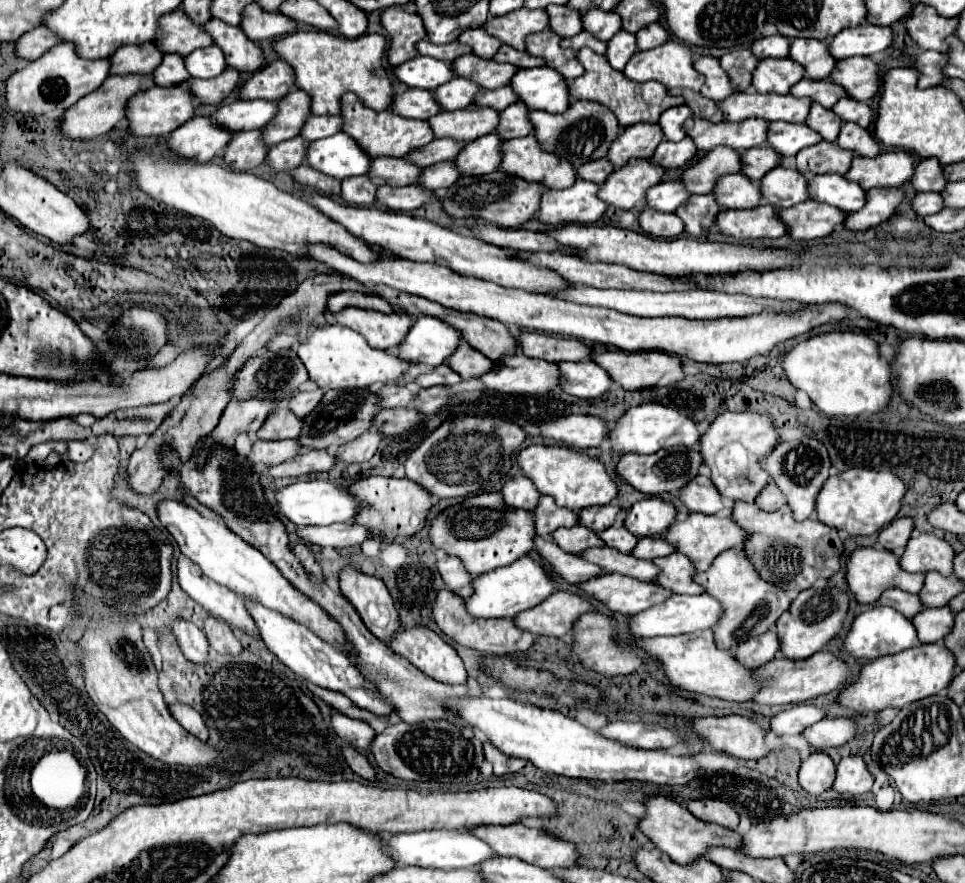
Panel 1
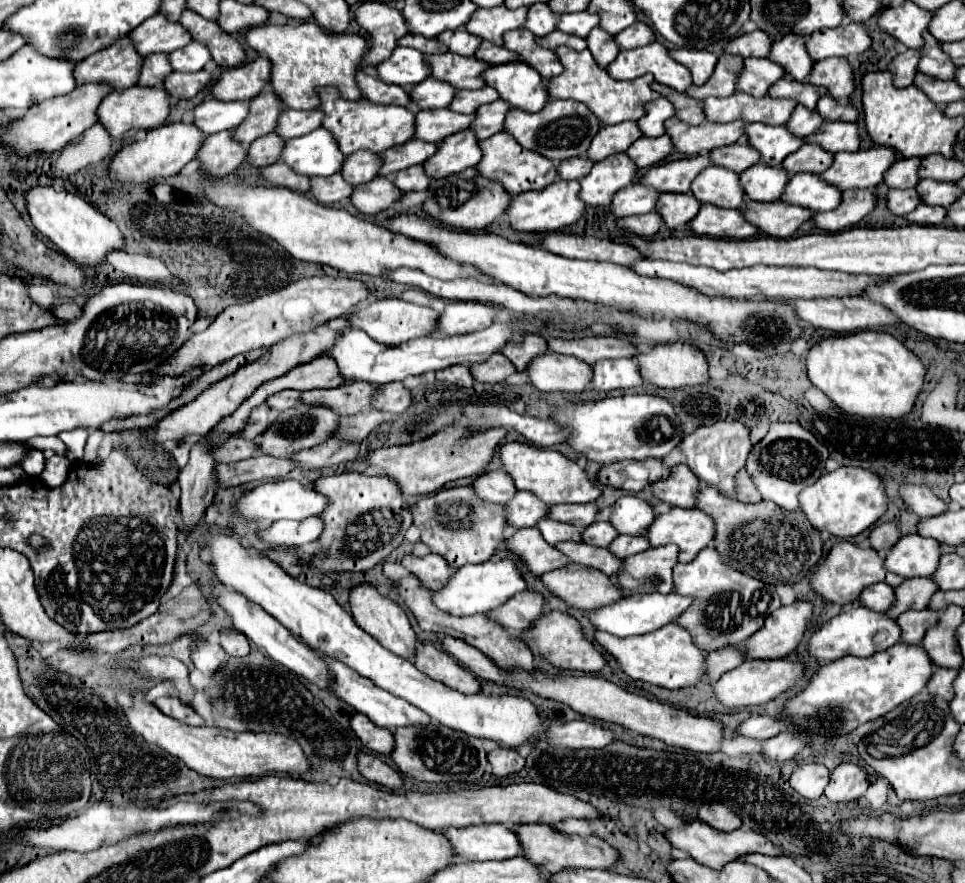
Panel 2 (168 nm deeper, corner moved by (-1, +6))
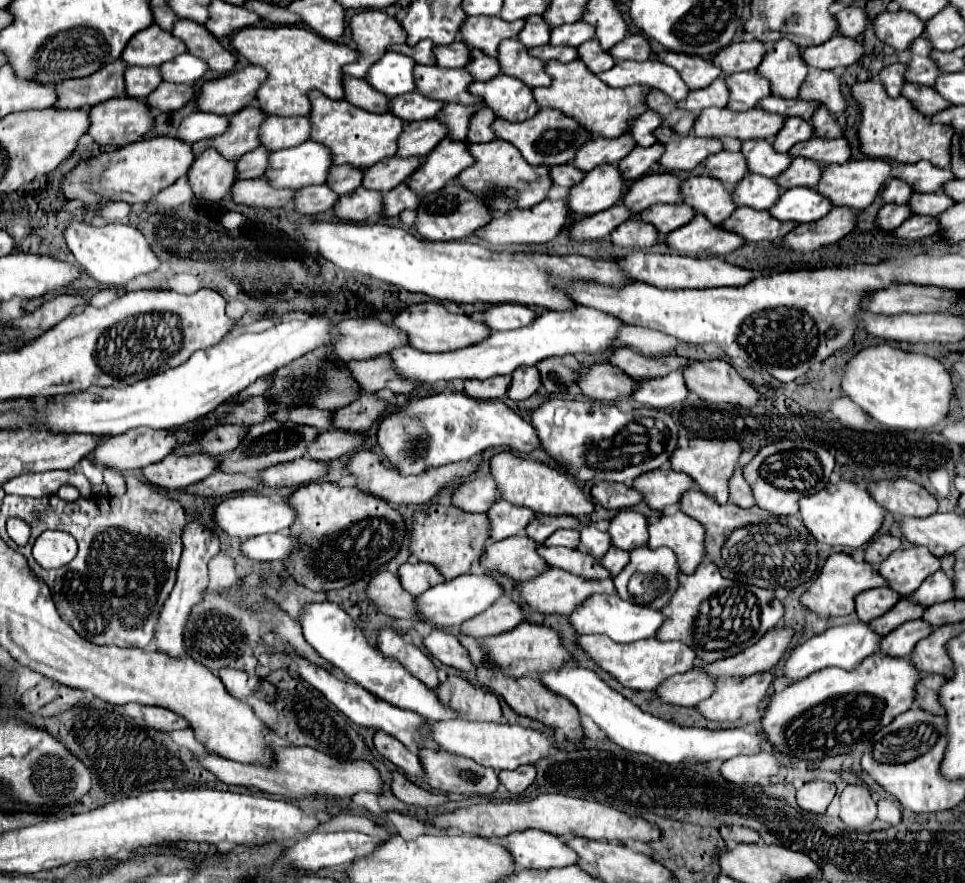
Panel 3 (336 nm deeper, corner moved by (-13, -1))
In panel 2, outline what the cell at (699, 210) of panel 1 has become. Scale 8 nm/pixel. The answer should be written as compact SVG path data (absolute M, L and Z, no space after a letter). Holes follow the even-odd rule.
M688 192L688 194L662 194L658 198L656 212L662 216L664 224L674 228L684 228L700 210L700 202Z

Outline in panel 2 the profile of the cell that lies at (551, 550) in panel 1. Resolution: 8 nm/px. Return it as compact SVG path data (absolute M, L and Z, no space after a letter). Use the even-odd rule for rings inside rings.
M520 528L510 538L506 538L506 548L514 552L532 574L544 574L554 568L566 566L566 556L562 556L554 546L546 544L538 528Z

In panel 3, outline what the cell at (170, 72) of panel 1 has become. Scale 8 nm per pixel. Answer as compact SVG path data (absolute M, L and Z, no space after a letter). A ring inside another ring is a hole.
M128 67L126 69L126 95L146 99L162 83L158 67Z

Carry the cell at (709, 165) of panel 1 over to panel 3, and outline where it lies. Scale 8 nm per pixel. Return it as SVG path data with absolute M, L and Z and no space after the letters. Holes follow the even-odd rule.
M672 173L644 175L626 193L624 203L638 213L656 203L682 203L680 179Z

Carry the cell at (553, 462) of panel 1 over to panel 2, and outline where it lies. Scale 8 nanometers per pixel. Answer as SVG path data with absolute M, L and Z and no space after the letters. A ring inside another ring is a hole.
M514 442L514 444L500 446L500 460L502 460L502 470L510 474L518 490L534 492L534 496L538 496L548 506L586 504L586 502L596 502L596 498L600 496L600 488L596 486L596 482L592 482L586 476L584 468L580 468L576 462L568 460L560 452Z

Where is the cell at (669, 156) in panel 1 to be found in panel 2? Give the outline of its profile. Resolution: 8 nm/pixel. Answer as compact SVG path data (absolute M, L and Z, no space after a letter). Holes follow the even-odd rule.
M664 134L660 138L638 138L628 150L626 154L630 156L630 160L634 160L634 164L638 168L650 168L654 166L654 162L664 160L670 152L674 150L670 138Z

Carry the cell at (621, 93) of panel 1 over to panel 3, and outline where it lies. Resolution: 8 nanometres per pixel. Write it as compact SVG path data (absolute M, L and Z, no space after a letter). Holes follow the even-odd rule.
M576 59L570 63L560 63L560 61L550 61L546 63L550 67L550 75L554 75L554 83L550 87L536 87L534 89L534 99L538 99L538 105L558 109L574 119L578 119L588 131L598 133L602 137L620 137L630 131L630 121L636 119L638 115L648 111L646 105L646 95L650 87L634 85L626 89L614 89L598 79L584 61Z

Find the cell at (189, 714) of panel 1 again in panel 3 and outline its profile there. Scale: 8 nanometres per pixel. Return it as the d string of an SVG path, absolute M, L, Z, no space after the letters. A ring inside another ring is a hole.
M144 707L144 717L146 717L146 723L150 723L150 727L160 729L160 731L174 731L174 729L190 727L190 723L186 719L182 719L180 715L176 715L170 709L162 709L162 707Z

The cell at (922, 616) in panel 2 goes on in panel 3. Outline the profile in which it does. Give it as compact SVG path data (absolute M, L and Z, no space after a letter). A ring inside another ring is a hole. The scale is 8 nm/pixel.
M920 619L920 621L908 621L904 623L902 627L894 629L892 633L888 633L882 641L882 651L886 655L892 655L892 657L910 657L916 643L924 637L928 637L930 633L934 631L934 627Z

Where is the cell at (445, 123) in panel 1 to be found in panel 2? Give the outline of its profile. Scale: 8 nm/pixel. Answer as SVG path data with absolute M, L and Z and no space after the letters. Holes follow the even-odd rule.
M448 108L440 110L420 110L416 112L416 128L414 128L414 138L424 140L424 142L434 142L438 144L450 134L456 134L460 130L470 128L474 120L474 114L458 114L450 112Z

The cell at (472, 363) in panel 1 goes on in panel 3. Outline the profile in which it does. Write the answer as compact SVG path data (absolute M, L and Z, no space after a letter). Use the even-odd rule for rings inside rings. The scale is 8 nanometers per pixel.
M518 367L512 373L512 381L508 387L508 397L510 399L528 399L530 395L536 393L536 389L540 387L540 375L536 367Z

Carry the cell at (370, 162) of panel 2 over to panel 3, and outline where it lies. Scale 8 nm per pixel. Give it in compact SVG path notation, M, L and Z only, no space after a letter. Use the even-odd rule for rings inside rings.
M334 165L330 169L330 179L326 183L334 193L348 195L362 187L362 169L354 165Z

